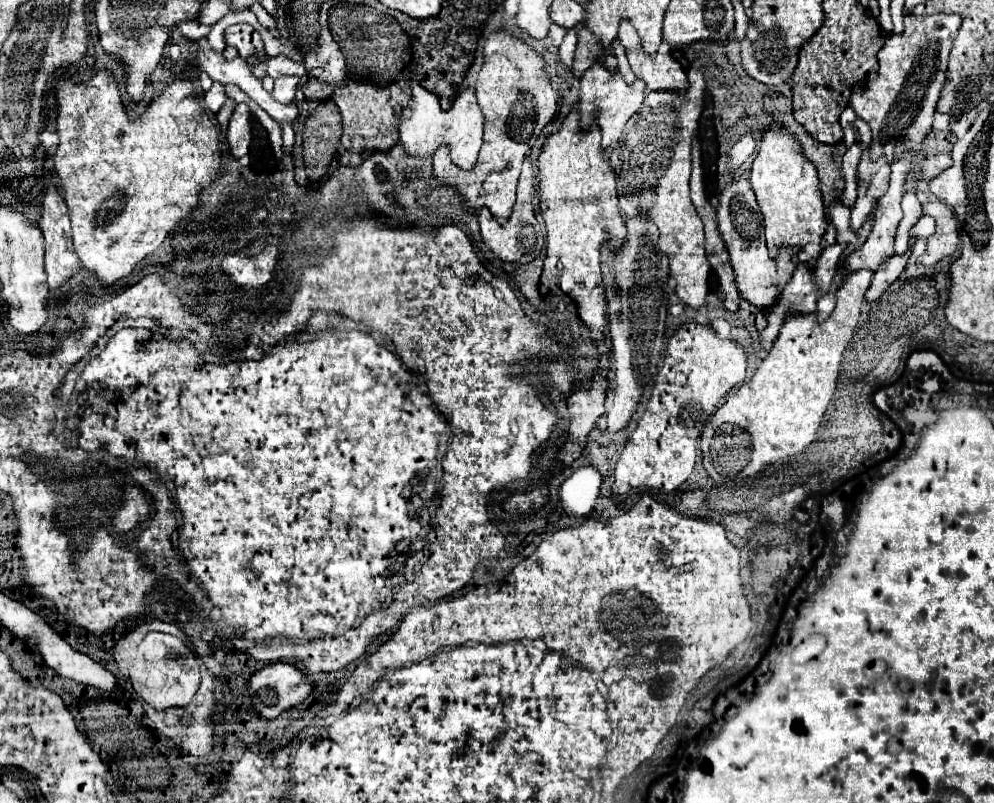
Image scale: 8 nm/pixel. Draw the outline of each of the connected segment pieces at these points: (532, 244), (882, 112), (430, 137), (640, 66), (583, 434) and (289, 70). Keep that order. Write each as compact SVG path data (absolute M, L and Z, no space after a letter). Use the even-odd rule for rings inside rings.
M529 155L529 157L525 157L525 161L523 161L523 169L521 169L519 185L517 185L517 193L523 195L523 197L517 199L509 221L507 221L505 225L499 225L499 221L497 221L487 209L481 209L481 213L477 215L479 225L481 225L483 243L485 243L499 259L503 259L503 261L529 263L529 261L533 261L533 259L541 253L541 249L543 249L543 243L545 243L543 225L541 225L541 219L539 219L537 203L531 201L531 197L535 195L535 179L537 179L537 169L535 169L535 163L533 163L533 159L531 159L531 155Z
M935 13L925 17L903 15L905 31L901 35L891 35L881 51L877 53L879 69L869 73L861 85L853 87L849 105L855 113L865 119L873 131L873 157L877 159L881 149L889 161L893 161L893 147L897 139L907 139L911 147L921 143L925 133L933 125L935 105L939 101L941 89L947 81L947 63L953 39L957 37L961 17Z
M411 79L409 113L401 115L399 141L411 155L427 155L433 153L439 145L449 145L453 163L461 169L471 169L473 163L477 161L477 153L483 143L483 113L481 107L477 105L475 89L463 85L463 91L455 95L449 111L445 111L441 109L439 97L435 93L427 91L423 85Z
M621 21L619 39L625 47L633 73L637 73L637 77L647 83L647 89L685 89L687 75L677 59L673 59L669 53L645 53L645 49L641 49L637 29L633 29L631 21Z
M601 361L599 365L599 375L589 387L581 387L571 393L567 405L571 411L571 431L569 431L569 441L561 447L559 459L565 465L571 465L579 455L583 445L587 443L589 431L595 427L597 419L605 413L605 389L607 389L607 377L605 373L609 371L609 363Z
M275 56L252 69L253 74L262 79L265 75L269 75L273 79L281 76L298 76L303 77L305 66L302 61L293 61L283 56Z

